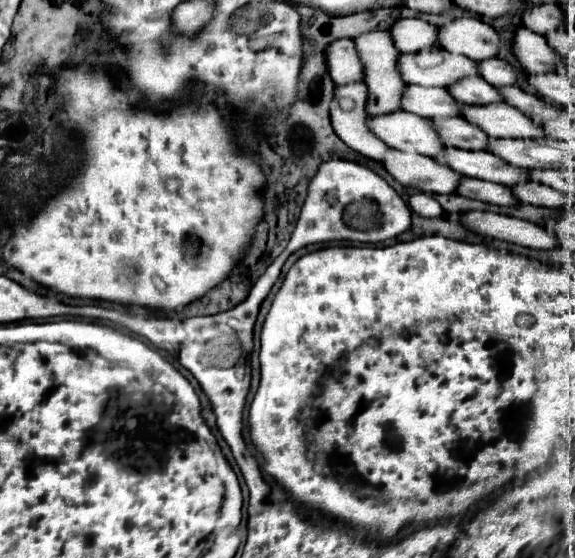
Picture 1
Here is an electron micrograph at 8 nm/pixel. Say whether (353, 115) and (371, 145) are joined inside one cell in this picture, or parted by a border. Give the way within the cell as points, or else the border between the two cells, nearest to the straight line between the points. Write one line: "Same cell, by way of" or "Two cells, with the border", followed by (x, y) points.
Same cell, by way of (361, 130)

